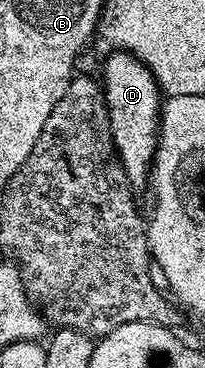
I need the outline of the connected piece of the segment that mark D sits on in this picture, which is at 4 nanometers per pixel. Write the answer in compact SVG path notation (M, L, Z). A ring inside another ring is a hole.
M114 52L108 55L104 62L103 93L105 106L109 110L113 145L121 155L121 163L130 186L140 188L151 178L153 157L157 151L157 136L161 128L163 95L157 87L153 73L134 54Z

